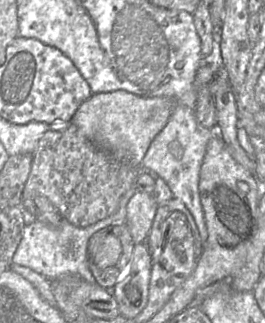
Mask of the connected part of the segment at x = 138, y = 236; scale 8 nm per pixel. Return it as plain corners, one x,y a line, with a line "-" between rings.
136,191
126,207
126,224
135,244
144,243
158,208
152,194

